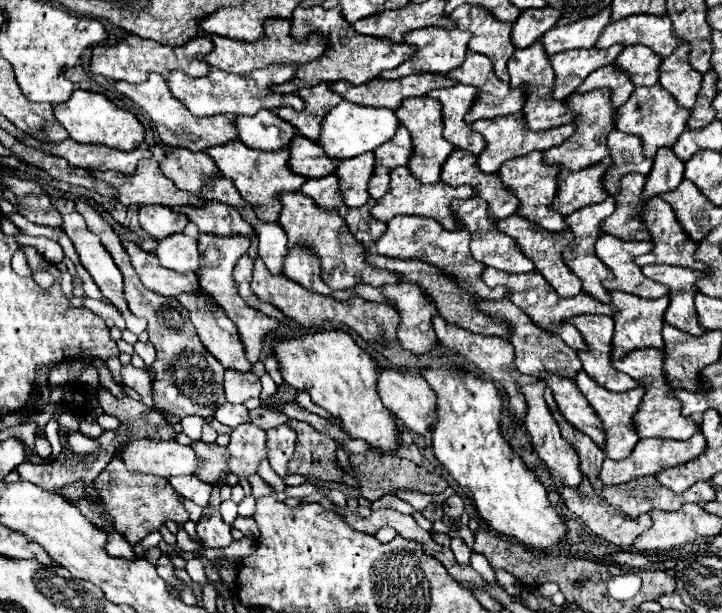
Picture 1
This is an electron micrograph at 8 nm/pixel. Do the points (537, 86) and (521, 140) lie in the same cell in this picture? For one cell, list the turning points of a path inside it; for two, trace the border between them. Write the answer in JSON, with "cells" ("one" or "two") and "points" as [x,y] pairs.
{"cells":"two","points":[[522,111],[523,124],[526,126],[527,130],[543,131],[551,129],[552,127],[559,127],[560,125],[565,125],[573,122]]}

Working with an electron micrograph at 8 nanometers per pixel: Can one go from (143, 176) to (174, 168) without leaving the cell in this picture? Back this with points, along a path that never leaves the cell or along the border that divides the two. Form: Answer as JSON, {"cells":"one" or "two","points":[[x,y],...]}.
{"cells":"two","points":[[157,161],[162,173],[172,179],[176,187],[202,198]]}

